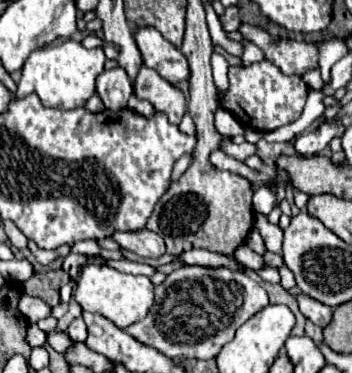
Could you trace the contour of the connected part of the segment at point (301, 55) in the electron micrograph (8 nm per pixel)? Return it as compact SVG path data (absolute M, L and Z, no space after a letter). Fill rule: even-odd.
M242 23L238 31L246 41L258 45L264 57L272 61L284 75L304 75L306 71L318 67L318 51L312 43L280 39L262 27L246 23Z

